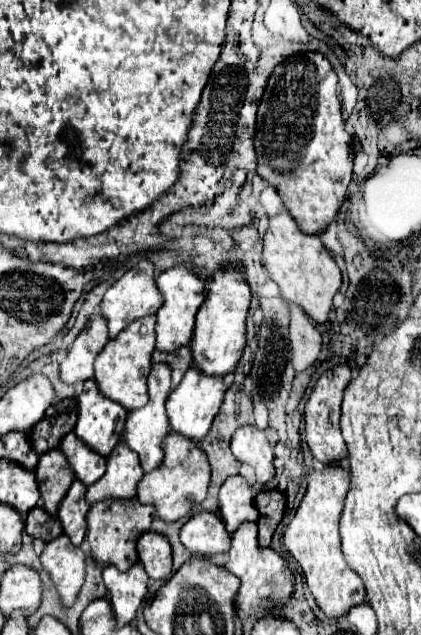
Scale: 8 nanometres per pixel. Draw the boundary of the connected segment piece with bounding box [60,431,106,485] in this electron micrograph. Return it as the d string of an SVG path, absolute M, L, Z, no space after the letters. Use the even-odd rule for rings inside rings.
M70 431L62 439L60 449L68 457L68 463L74 469L76 479L80 479L84 485L92 485L104 475L106 457L102 457L102 455L94 453L92 449L88 449L88 445L84 441L80 441L74 431Z

